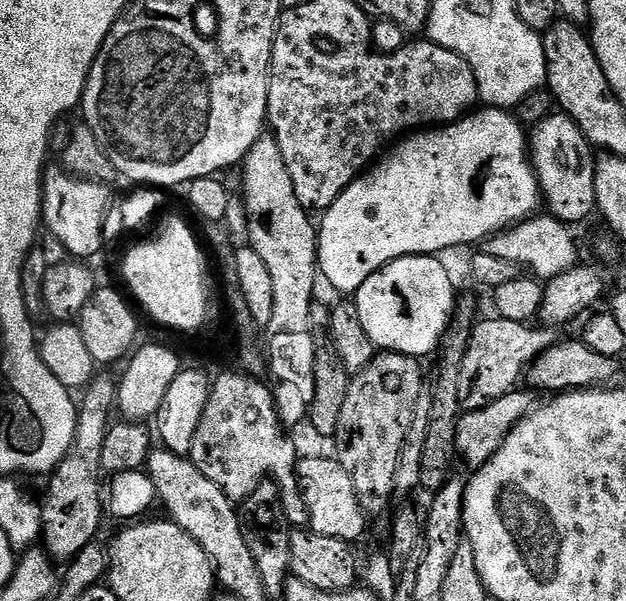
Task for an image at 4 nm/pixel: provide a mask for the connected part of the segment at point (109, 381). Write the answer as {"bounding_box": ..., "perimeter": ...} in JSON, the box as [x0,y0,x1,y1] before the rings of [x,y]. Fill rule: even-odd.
{"bounding_box":[39,374,118,561],"perimeter":[[[97,374],[83,392],[76,412],[76,428],[74,441],[70,445],[68,455],[51,472],[47,480],[48,488],[44,491],[44,499],[39,500],[42,509],[42,547],[53,560],[71,561],[81,555],[97,538],[100,522],[106,515],[106,487],[100,484],[102,468],[102,445],[106,445],[106,433],[116,407],[118,379],[114,374]],[[109,418],[109,419],[108,419]],[[52,479],[52,480],[51,480]]]}

